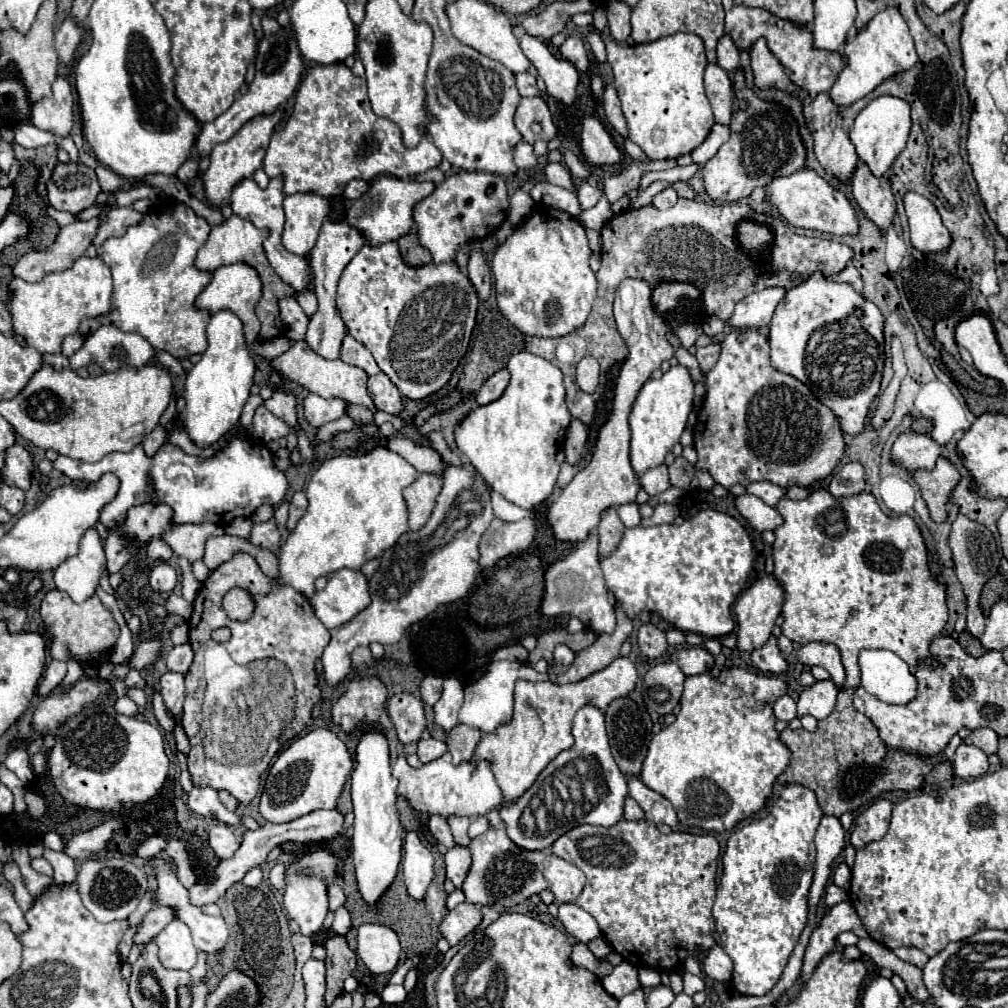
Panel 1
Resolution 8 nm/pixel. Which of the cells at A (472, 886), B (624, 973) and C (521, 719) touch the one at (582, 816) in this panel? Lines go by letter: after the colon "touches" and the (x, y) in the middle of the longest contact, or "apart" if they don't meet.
A: touches (519, 845)
B: apart
C: touches (559, 752)

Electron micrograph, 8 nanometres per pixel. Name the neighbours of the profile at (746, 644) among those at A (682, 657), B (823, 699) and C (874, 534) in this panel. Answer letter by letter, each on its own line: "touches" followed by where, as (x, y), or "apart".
A: apart
B: apart
C: touches (781, 589)

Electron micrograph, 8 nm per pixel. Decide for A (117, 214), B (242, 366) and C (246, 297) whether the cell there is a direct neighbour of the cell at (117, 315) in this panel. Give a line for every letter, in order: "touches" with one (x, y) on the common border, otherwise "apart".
A: touches (125, 232)
B: touches (206, 335)
C: touches (199, 294)

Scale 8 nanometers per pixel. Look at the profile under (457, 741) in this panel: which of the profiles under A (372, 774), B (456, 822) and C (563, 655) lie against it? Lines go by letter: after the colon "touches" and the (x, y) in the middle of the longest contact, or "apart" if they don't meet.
A: apart
B: apart
C: apart

